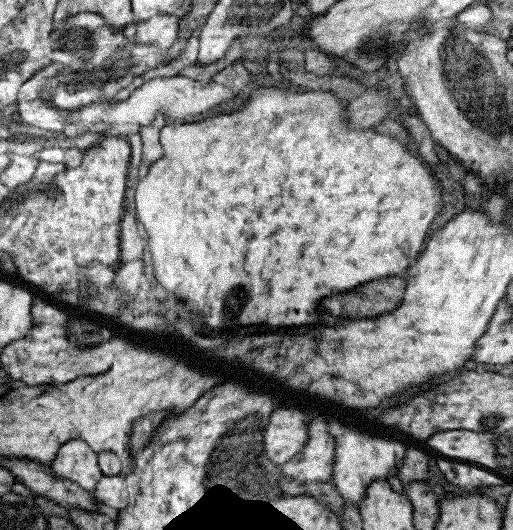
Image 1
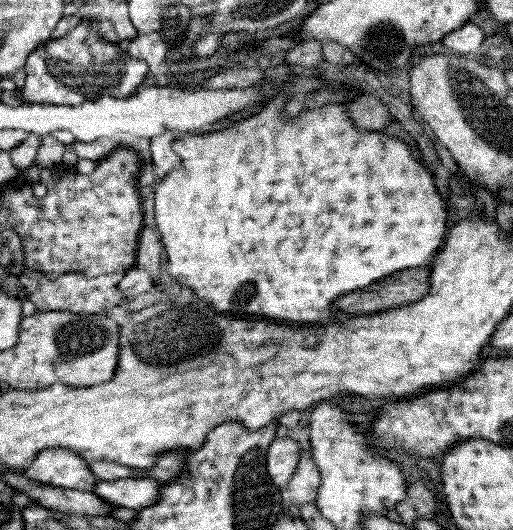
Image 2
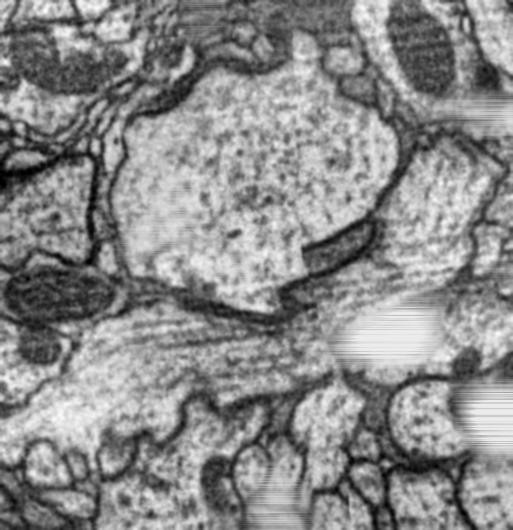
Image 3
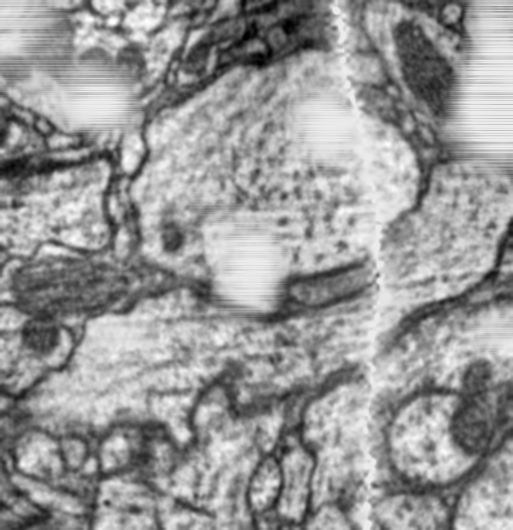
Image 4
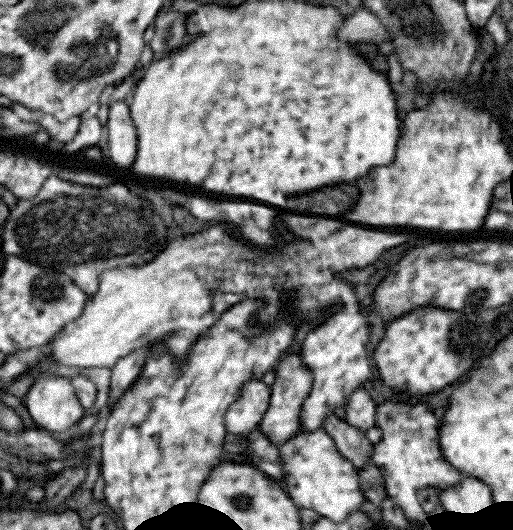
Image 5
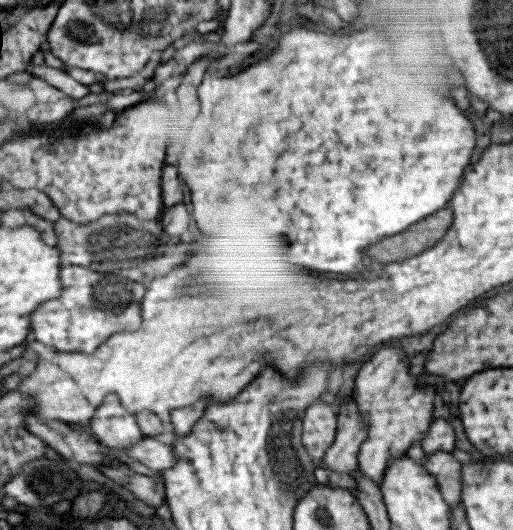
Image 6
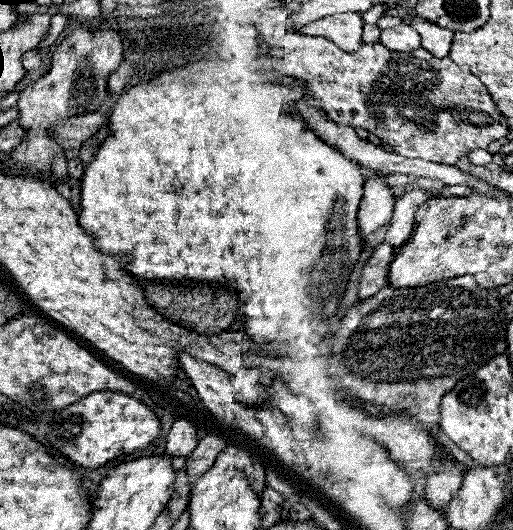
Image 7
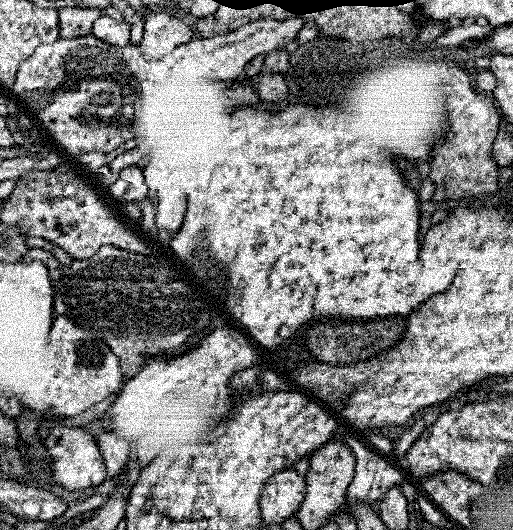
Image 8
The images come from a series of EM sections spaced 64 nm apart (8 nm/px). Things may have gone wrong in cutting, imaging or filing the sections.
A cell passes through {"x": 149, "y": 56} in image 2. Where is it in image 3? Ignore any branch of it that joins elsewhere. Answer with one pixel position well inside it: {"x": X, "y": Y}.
{"x": 118, "y": 26}

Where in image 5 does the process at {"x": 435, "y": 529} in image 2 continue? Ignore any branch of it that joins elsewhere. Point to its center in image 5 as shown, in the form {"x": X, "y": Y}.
{"x": 353, "y": 446}

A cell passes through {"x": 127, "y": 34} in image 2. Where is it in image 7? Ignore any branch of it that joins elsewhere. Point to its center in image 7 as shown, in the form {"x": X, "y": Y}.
{"x": 437, "y": 42}

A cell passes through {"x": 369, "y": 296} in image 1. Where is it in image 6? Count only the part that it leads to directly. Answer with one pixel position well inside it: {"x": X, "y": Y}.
{"x": 400, "y": 247}

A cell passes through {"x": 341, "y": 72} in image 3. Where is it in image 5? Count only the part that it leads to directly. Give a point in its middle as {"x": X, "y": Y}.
{"x": 363, "y": 28}

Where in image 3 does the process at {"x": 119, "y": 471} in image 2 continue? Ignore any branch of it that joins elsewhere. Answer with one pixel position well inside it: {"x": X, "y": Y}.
{"x": 78, "y": 466}

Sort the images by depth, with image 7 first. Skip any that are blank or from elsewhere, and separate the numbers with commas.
7, 8, 5, 4, 3, 6, 1, 2

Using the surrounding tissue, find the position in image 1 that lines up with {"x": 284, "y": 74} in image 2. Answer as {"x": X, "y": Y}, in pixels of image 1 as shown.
{"x": 272, "y": 82}

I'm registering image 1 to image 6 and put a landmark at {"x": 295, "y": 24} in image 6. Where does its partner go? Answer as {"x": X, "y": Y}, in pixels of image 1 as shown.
{"x": 261, "y": 72}

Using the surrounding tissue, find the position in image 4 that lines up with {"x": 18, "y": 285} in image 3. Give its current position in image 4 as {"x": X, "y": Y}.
{"x": 29, "y": 277}

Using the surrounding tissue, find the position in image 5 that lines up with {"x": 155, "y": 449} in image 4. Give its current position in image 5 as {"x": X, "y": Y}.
{"x": 153, "y": 380}

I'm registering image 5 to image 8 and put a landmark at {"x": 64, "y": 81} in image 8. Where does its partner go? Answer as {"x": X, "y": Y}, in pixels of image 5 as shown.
{"x": 35, "y": 39}

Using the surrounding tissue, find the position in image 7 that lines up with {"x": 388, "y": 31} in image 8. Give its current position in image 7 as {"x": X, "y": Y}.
{"x": 128, "y": 3}

